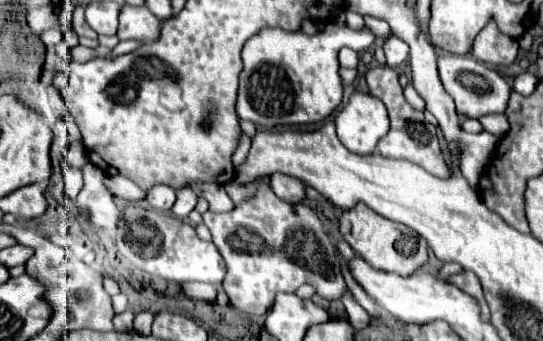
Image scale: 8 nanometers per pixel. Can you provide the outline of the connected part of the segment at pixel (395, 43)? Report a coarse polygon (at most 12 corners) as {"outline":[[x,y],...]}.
{"outline":[[397,36],[383,44],[387,66],[403,64],[409,46]]}

